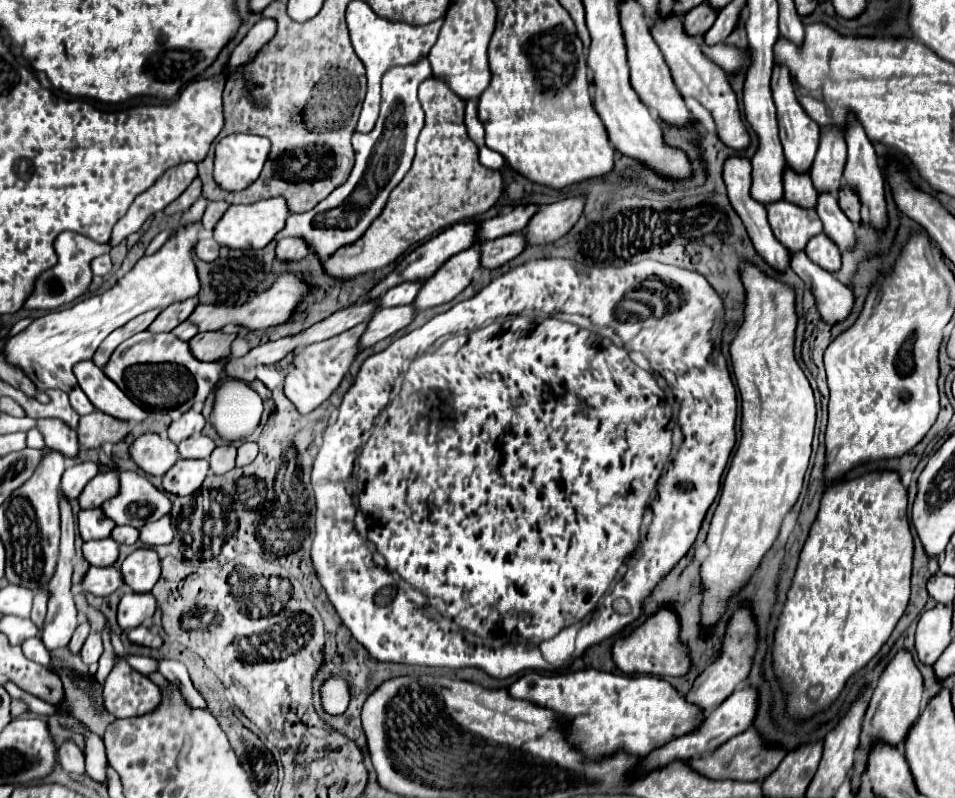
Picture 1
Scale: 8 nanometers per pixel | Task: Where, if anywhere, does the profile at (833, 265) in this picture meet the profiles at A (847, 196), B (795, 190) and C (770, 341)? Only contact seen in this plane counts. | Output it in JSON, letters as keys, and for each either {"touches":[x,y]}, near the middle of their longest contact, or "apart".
{"A":"apart","B":"apart","C":"apart"}

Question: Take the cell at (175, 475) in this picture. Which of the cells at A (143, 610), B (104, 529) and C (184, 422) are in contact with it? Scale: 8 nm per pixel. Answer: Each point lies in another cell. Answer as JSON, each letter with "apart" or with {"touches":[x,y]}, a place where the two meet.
{"A":"apart","B":"apart","C":"apart"}

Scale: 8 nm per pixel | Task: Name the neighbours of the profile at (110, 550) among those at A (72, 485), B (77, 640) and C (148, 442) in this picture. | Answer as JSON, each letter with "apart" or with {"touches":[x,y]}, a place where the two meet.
{"A":"apart","B":"apart","C":"apart"}

